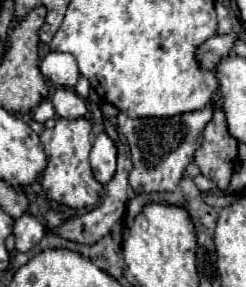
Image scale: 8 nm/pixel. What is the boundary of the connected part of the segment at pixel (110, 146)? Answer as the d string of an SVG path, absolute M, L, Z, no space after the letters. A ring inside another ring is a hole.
M100 133L94 139L94 147L92 147L92 153L90 153L90 163L92 163L94 177L102 185L106 185L116 173L116 155L118 155L116 143L108 137L108 133Z

